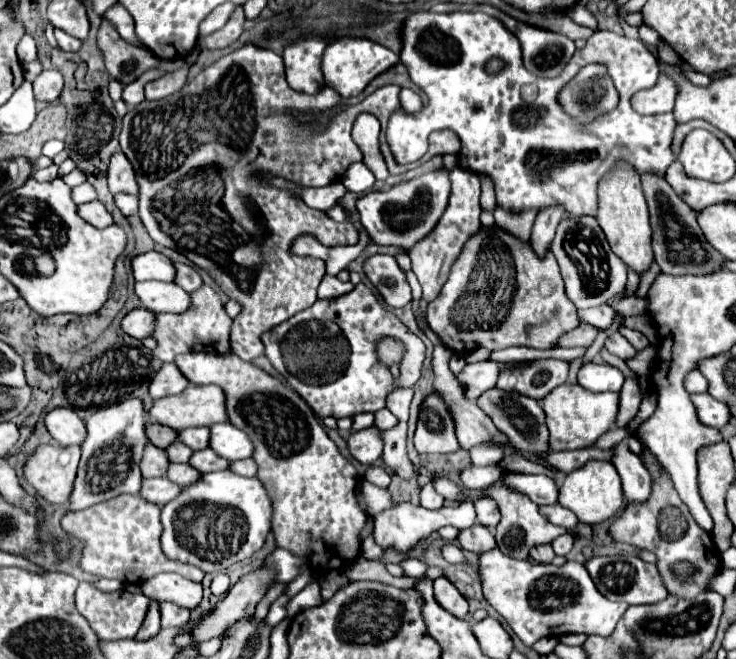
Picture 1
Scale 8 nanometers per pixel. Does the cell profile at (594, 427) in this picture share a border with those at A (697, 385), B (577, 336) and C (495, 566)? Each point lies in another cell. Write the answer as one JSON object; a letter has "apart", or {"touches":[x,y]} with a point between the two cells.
{"A":"apart","B":"apart","C":"apart"}

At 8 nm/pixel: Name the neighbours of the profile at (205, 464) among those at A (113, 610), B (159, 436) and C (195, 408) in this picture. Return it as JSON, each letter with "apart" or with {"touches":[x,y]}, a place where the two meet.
{"A":"apart","B":"apart","C":"apart"}

